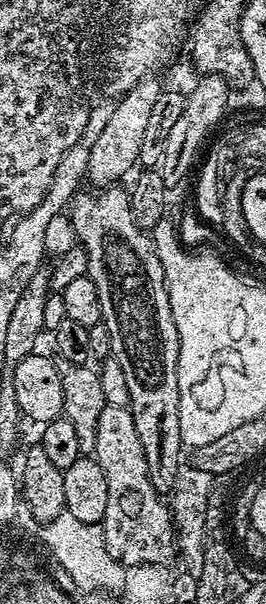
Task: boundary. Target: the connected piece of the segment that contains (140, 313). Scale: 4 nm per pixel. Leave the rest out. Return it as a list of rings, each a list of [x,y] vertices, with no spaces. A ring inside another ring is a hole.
[[[123,186],[104,187],[102,190],[83,190],[76,191],[71,197],[69,205],[69,215],[73,222],[73,230],[75,231],[75,239],[81,247],[87,251],[89,258],[89,266],[87,267],[87,275],[91,277],[93,286],[97,286],[97,298],[101,298],[101,321],[105,326],[109,326],[109,338],[111,339],[111,356],[114,363],[121,366],[121,374],[125,378],[125,386],[129,386],[129,405],[133,414],[133,426],[137,426],[137,438],[141,438],[141,446],[145,450],[145,460],[149,466],[149,474],[151,481],[155,483],[155,487],[160,490],[170,489],[171,479],[175,477],[175,472],[181,463],[179,451],[184,451],[185,445],[181,438],[181,422],[179,421],[179,387],[177,386],[177,362],[179,361],[179,339],[177,338],[177,326],[173,322],[173,310],[169,306],[169,294],[167,293],[167,283],[165,282],[165,274],[161,266],[161,258],[157,258],[157,250],[155,249],[154,239],[142,228],[134,218],[134,211],[131,209],[131,192]]]

